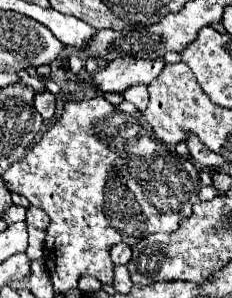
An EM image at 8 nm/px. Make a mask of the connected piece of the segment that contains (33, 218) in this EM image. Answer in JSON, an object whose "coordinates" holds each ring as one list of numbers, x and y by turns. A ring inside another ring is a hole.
{"coordinates":[[34,207,28,209,28,213,26,213,26,223,28,223,28,225,38,227,38,223,46,223,46,221,48,221,48,215,46,215,44,211,34,209],[42,217,44,217,44,219,42,219]]}

